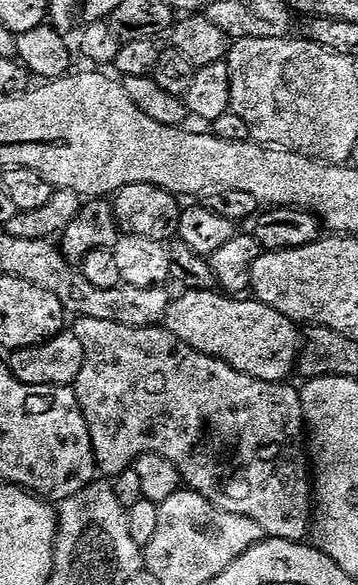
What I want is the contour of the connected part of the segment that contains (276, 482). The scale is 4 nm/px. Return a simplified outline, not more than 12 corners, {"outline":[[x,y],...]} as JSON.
{"outline":[[77,318],[102,475],[158,454],[304,543],[301,391],[164,325]]}

